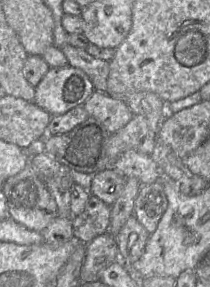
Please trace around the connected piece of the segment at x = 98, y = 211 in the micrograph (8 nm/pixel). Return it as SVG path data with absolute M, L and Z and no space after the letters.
M91 195L83 212L72 217L74 238L82 244L88 244L95 237L108 232L110 218L110 206Z

